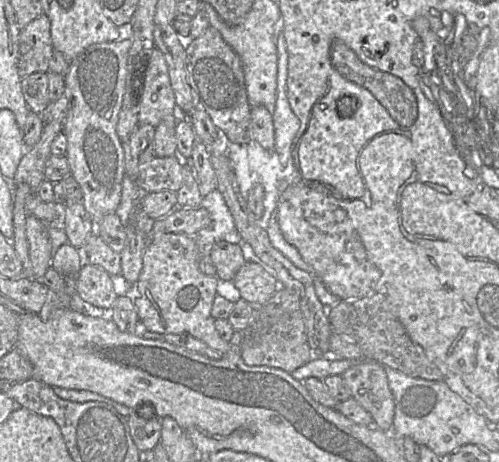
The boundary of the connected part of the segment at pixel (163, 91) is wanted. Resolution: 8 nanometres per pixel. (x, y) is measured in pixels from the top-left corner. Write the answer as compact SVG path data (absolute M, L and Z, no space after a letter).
M154 48L147 57L138 111L139 123L156 127L165 117L173 115L175 105L165 57L159 49Z

